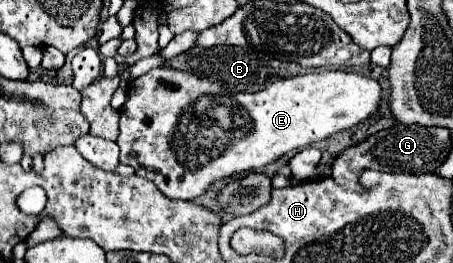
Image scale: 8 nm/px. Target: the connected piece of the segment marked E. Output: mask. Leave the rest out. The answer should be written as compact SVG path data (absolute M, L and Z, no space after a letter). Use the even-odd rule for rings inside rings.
M160 66L130 82L128 100L120 114L120 136L116 144L120 146L120 162L130 164L138 176L152 180L164 196L172 200L192 200L204 194L208 186L220 178L228 178L236 172L256 172L292 150L302 150L368 120L378 110L380 98L380 82L352 70L328 70L280 78L256 94L230 94L216 82Z

